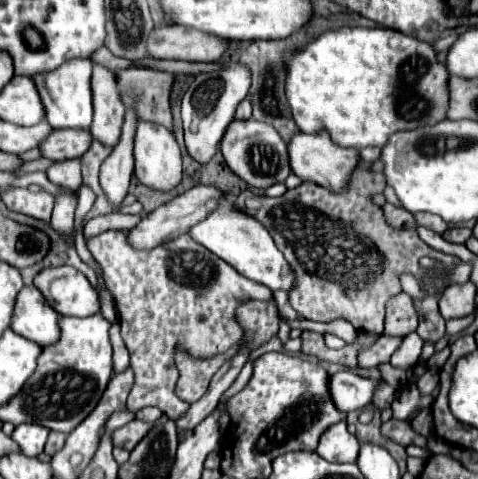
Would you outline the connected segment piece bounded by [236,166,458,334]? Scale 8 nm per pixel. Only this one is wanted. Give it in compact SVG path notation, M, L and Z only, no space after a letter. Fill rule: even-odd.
M364 166L354 172L348 190L340 194L330 194L326 188L302 182L280 198L256 196L250 190L236 198L240 210L246 210L246 214L266 226L278 250L294 268L298 288L290 292L290 304L298 308L302 318L318 322L346 318L356 330L382 334L384 306L400 292L398 276L402 272L410 272L418 282L426 282L428 270L420 270L418 266L422 256L436 258L444 266L456 264L456 256L432 250L418 238L416 230L392 228L386 218L382 228L382 208L372 204L370 198L382 192L384 186L384 174ZM376 254L380 254L380 258L376 258Z

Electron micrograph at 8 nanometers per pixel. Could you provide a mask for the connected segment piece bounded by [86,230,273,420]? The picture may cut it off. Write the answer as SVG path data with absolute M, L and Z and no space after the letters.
M108 230L98 236L88 238L88 250L92 252L94 260L102 266L106 288L112 292L116 310L120 316L122 340L130 350L130 366L134 370L134 386L128 394L126 408L130 412L138 412L146 406L160 408L168 418L176 420L180 414L188 410L188 402L182 402L174 394L174 386L178 380L178 369L174 364L174 350L176 346L184 346L192 356L208 358L228 350L232 344L242 340L242 328L234 318L236 306L244 300L271 300L273 293L266 286L242 278L230 264L214 256L202 244L194 242L188 234L182 234L162 246L152 250L136 250L128 244L124 232Z

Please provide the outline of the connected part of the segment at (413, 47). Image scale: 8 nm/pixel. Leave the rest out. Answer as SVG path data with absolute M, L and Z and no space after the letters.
M338 28L338 30L328 30L318 40L310 42L304 50L286 52L284 62L286 62L286 68L288 68L286 96L288 96L288 102L290 102L290 108L292 108L292 114L294 114L294 120L298 124L298 128L306 134L326 130L330 140L338 146L350 146L350 148L358 148L358 150L366 148L366 146L382 148L388 142L390 134L394 134L398 130L414 130L418 126L434 126L434 122L446 120L446 102L450 98L450 94L446 94L446 82L450 80L450 72L446 70L446 62L438 62L432 44L420 42L412 36L406 36L406 34L400 34L400 32L394 32L394 30L384 30L384 28Z

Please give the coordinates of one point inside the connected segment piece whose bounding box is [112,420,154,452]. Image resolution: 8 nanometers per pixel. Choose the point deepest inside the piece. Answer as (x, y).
(128, 436)

